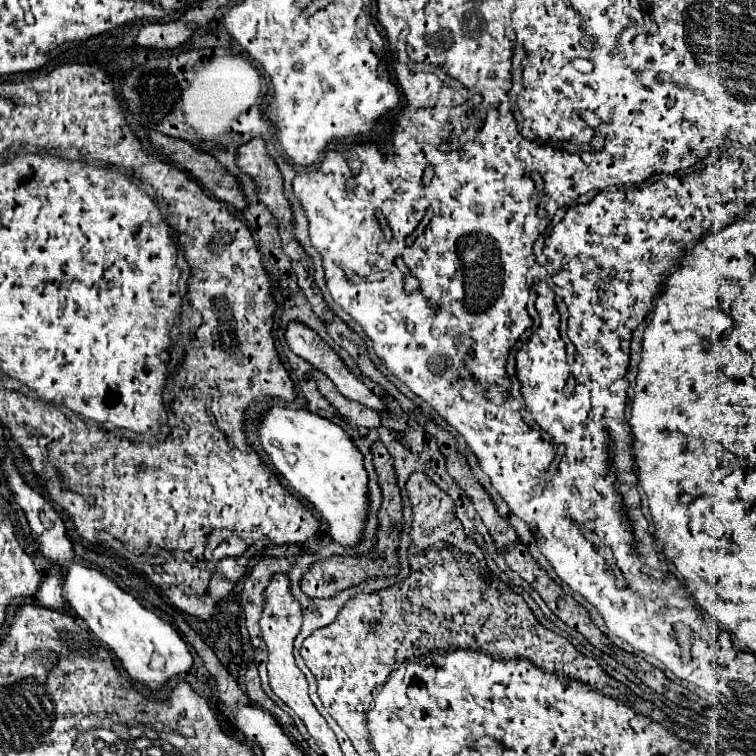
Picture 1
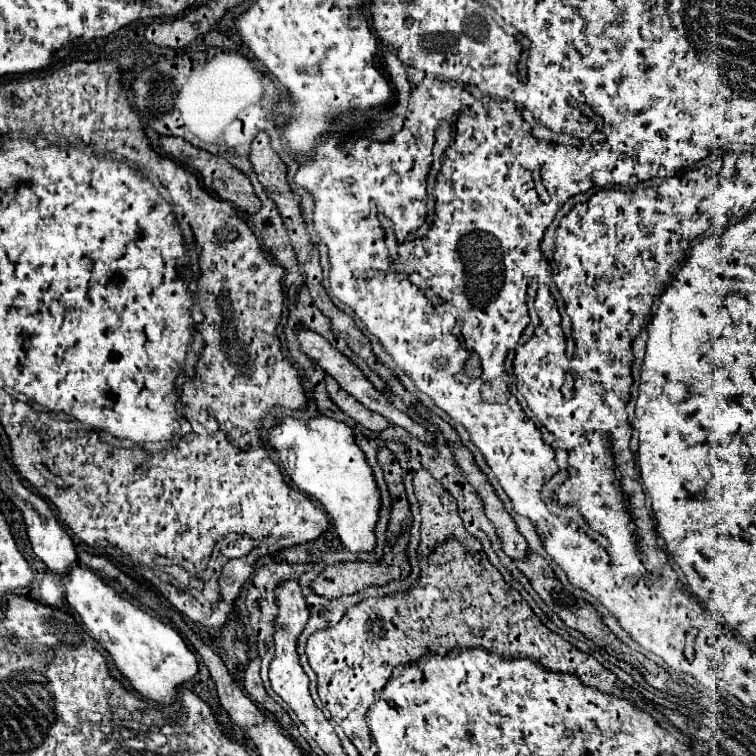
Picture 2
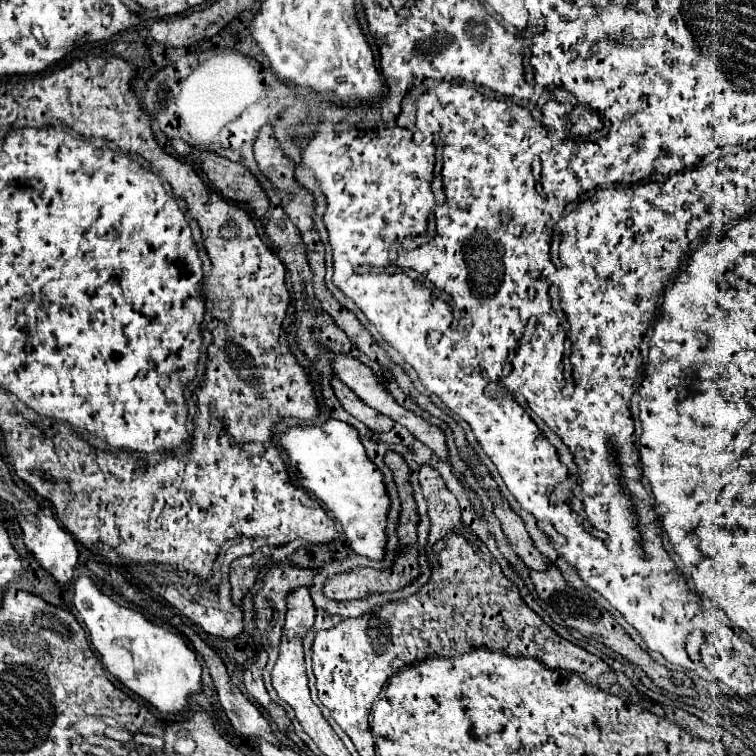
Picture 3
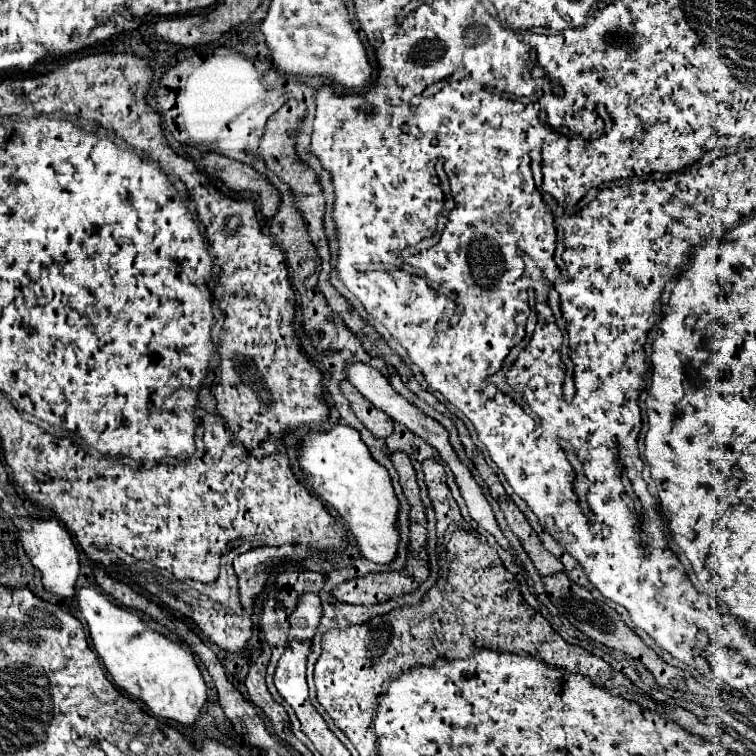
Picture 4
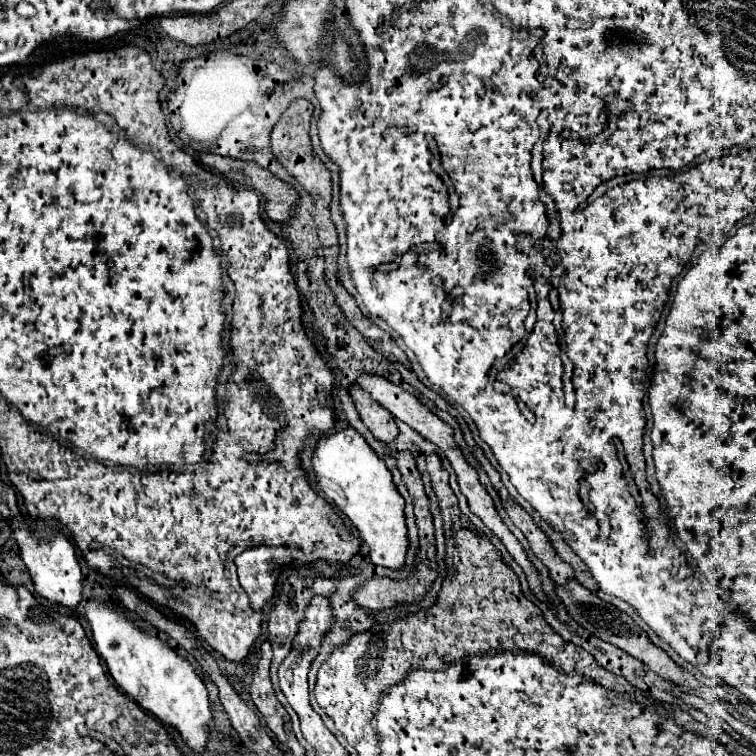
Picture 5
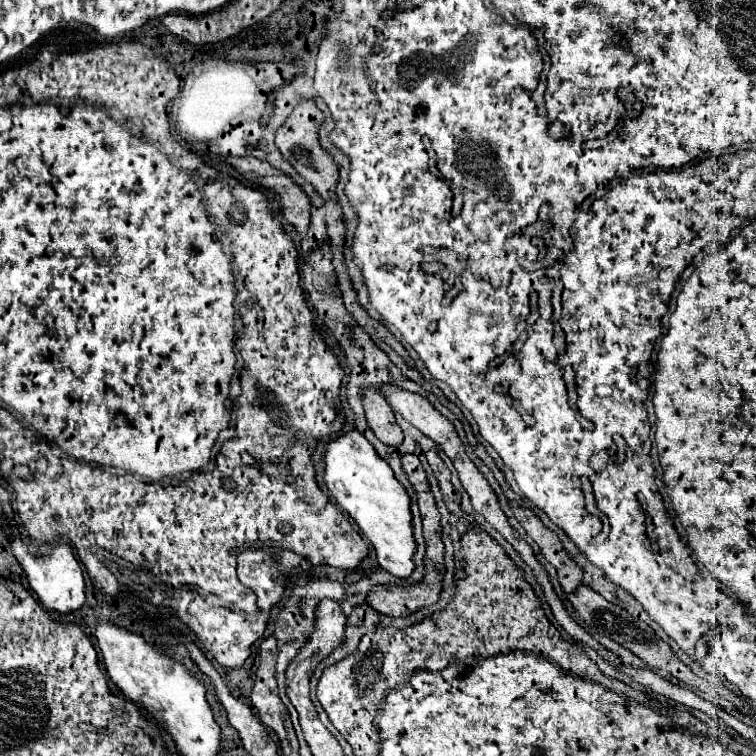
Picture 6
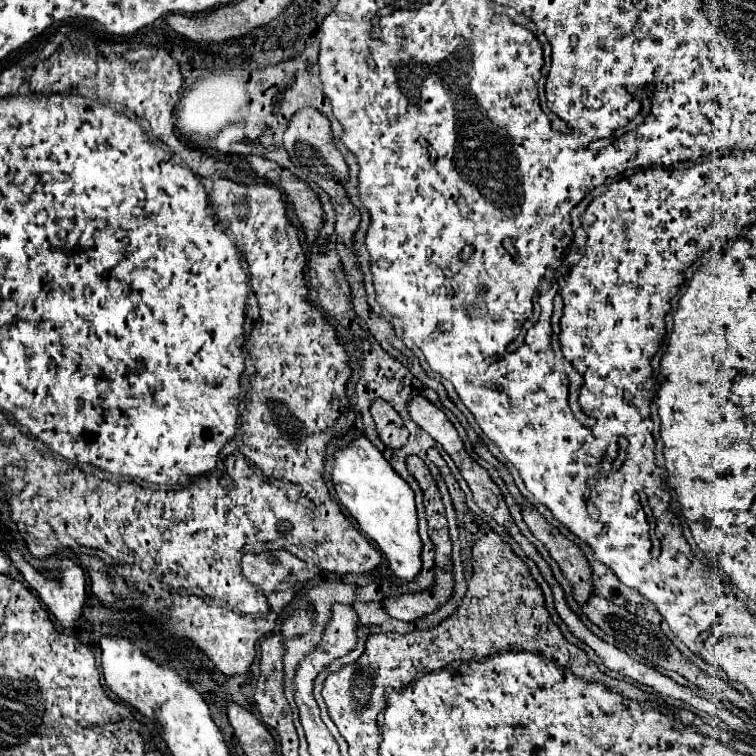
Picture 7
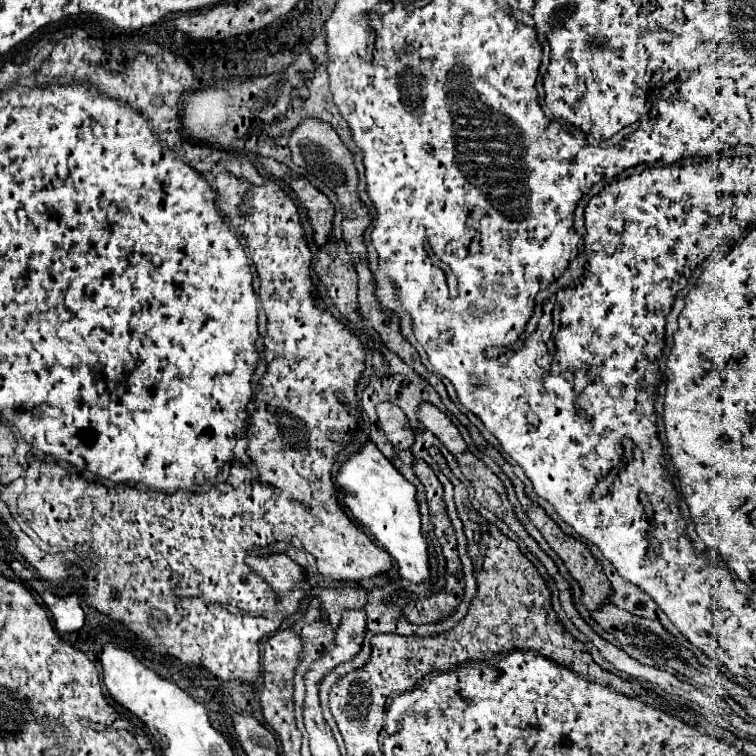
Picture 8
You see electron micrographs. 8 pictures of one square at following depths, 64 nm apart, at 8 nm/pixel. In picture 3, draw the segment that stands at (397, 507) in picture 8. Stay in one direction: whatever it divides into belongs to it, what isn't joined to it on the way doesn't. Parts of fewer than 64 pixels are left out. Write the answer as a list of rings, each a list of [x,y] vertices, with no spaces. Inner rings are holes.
[[[334,418],[320,426],[290,426],[282,434],[282,448],[298,472],[298,484],[322,500],[342,524],[350,550],[372,560],[382,560],[390,500],[382,482],[382,472],[368,460],[356,428]]]

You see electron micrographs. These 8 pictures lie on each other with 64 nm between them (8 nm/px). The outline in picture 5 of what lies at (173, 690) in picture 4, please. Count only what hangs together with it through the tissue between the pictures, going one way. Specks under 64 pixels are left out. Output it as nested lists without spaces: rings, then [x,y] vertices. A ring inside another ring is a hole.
[[[86,598],[84,608],[92,628],[94,648],[104,658],[114,684],[124,690],[126,696],[138,702],[140,708],[154,714],[164,724],[174,726],[192,750],[202,752],[208,740],[206,728],[212,720],[212,714],[206,686],[196,674],[194,666],[158,636],[140,630],[132,620],[124,618],[106,602]]]

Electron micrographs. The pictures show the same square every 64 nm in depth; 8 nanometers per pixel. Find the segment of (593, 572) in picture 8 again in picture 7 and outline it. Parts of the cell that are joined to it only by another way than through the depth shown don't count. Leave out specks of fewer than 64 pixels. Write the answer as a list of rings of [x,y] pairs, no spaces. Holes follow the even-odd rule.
[[[524,504],[520,512],[530,532],[548,548],[550,556],[558,562],[562,574],[572,586],[574,600],[578,604],[584,604],[588,596],[594,594],[594,590],[590,582],[590,564],[580,552],[580,548],[572,544],[568,538],[564,538],[552,524],[548,524],[532,504]]]

